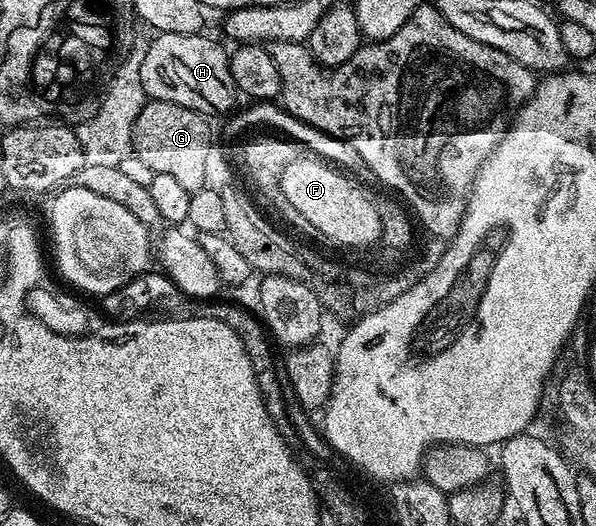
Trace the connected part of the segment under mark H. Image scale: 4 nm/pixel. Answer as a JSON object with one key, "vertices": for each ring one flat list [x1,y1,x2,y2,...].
{"vertices":[[163,32,152,38,154,40,147,44,145,57,141,63,141,81,149,100,171,102,202,114,210,114,209,112,229,114,238,107,239,91,231,74,230,53,228,51,224,52,215,41,208,40,205,34,192,36,191,34,167,34]]}

